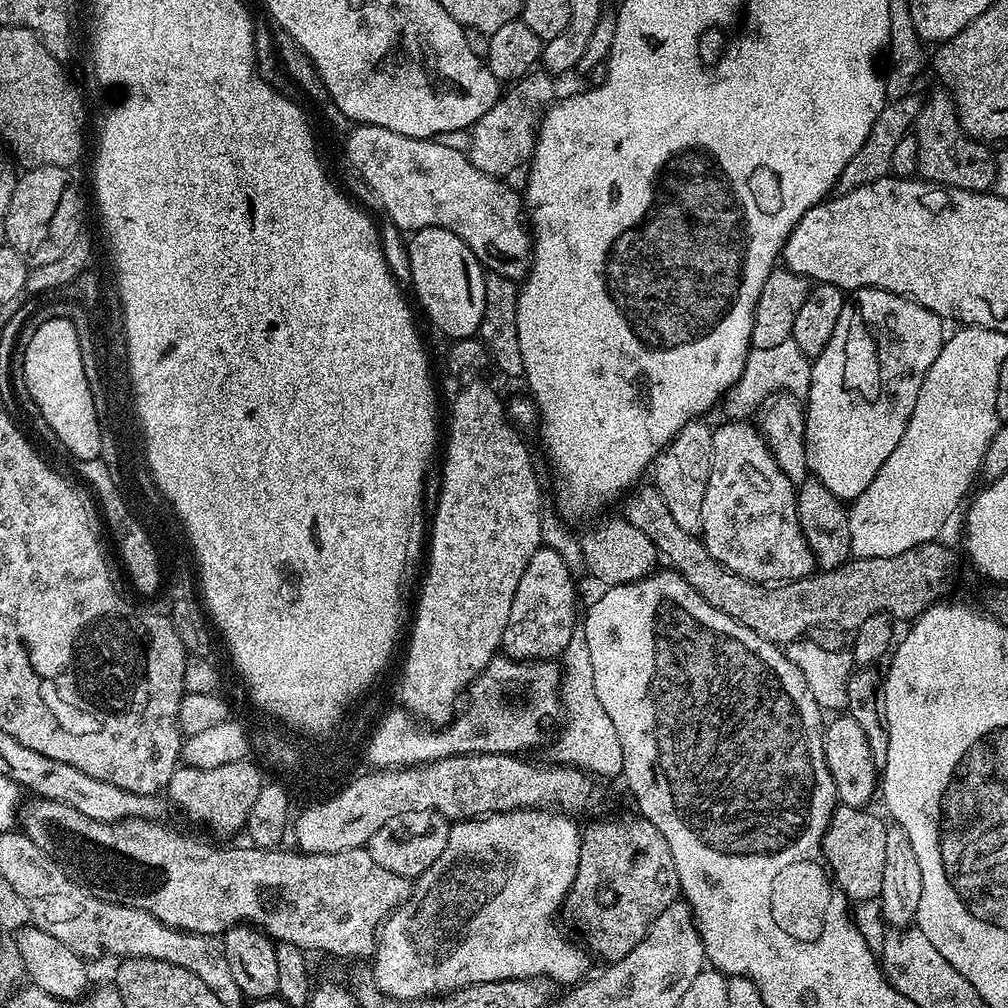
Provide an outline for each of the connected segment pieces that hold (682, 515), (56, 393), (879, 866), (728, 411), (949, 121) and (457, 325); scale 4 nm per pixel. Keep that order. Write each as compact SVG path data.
M703 419L691 420L676 437L667 444L656 457L650 476L658 494L662 494L662 502L670 509L670 514L682 530L699 534L702 530L702 498L706 498L706 482L710 478L710 454L712 453L713 425L703 424Z
M52 318L48 322L42 322L38 330L34 330L34 338L30 338L24 351L24 388L28 392L29 400L32 400L42 418L45 419L46 426L55 434L56 444L64 447L73 456L73 461L101 459L103 448L98 414L95 412L94 398L91 396L86 370L83 369L78 334L68 318Z
M837 807L824 835L822 855L825 865L837 886L849 901L879 897L882 873L886 863L886 830L889 825L879 820L868 808Z
M792 339L782 342L778 346L766 346L765 348L752 348L746 358L746 366L742 370L742 374L738 378L738 382L734 382L734 386L730 386L730 390L725 394L722 401L722 409L724 408L725 417L728 418L748 418L757 410L763 408L764 404L771 396L779 396L787 394L797 398L807 397L808 387L810 386L810 378L812 377L812 360L806 354L802 354L802 350L798 350L798 342Z
M946 90L932 92L923 101L914 125L918 142L919 179L929 184L942 184L946 188L961 188L971 192L987 192L996 182L996 157L985 141L968 135L960 124L956 103Z
M419 228L411 233L408 244L408 272L412 275L412 288L416 291L416 300L424 307L426 315L440 332L452 336L453 341L475 337L480 331L483 306L486 304L486 269L478 257L470 250L458 234L450 234L450 230L441 228Z

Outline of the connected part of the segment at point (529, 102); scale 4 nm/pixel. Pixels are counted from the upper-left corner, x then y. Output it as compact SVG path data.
M542 70L528 73L520 81L515 81L509 87L510 92L505 91L498 103L490 106L490 110L471 125L466 155L471 164L482 170L482 174L508 178L511 172L520 167L523 169L531 161L542 113L554 100L553 83L553 77Z

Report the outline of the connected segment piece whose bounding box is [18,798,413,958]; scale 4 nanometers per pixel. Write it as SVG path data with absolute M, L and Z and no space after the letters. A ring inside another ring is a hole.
M39 798L29 801L19 809L19 827L32 839L34 846L51 855L79 888L85 888L111 904L146 910L163 924L181 932L197 932L216 938L235 924L250 924L271 936L273 941L294 943L305 954L329 952L332 956L372 958L376 955L380 925L412 895L413 881L378 866L367 847L312 855L299 850L280 852L255 846L211 848L204 840L179 836L163 828L165 825L160 822L119 820L107 824L86 818L86 814L78 814L78 810L62 802Z

